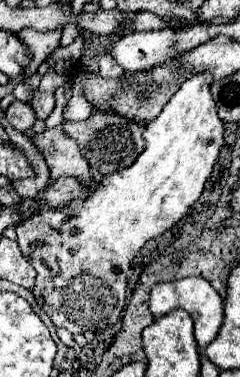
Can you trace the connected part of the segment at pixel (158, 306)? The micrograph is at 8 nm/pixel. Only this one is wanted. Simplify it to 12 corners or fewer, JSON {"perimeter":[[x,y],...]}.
{"perimeter":[[202,277],[158,283],[150,311],[184,309],[200,349],[218,335],[222,297]]}

